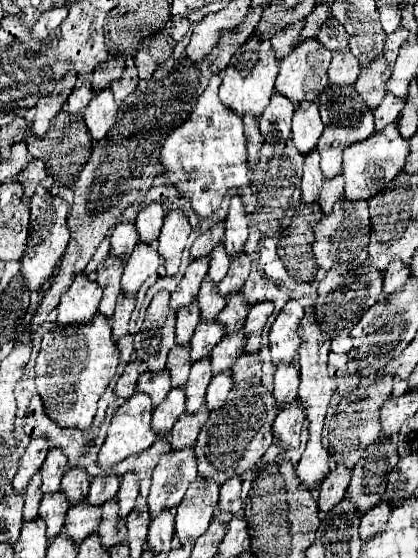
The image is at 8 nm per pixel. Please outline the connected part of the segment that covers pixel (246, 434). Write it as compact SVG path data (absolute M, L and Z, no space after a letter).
M260 381L250 383L238 383L230 389L230 395L222 409L210 411L208 421L204 423L202 431L198 433L196 441L196 457L198 457L198 473L200 477L214 479L218 483L224 483L232 475L242 475L260 461L260 457L266 453L266 449L274 441L272 423L278 415L280 407L272 395Z

